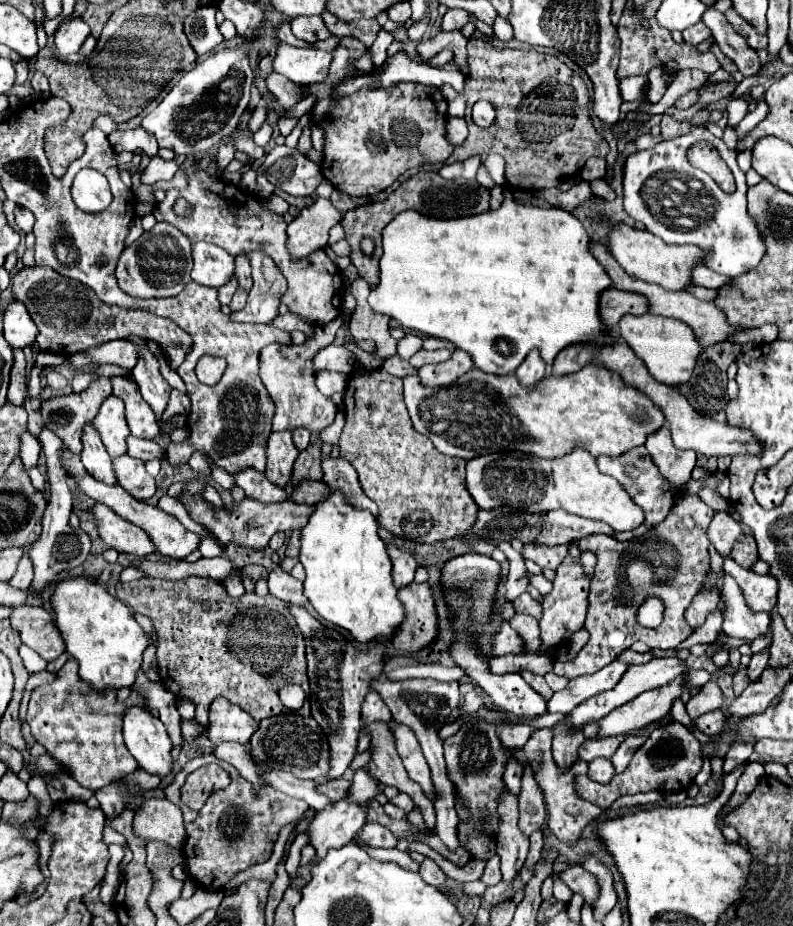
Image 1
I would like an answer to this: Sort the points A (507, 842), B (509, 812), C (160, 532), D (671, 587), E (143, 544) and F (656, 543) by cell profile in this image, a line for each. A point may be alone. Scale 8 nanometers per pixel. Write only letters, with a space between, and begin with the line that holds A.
A B
C
D F
E

